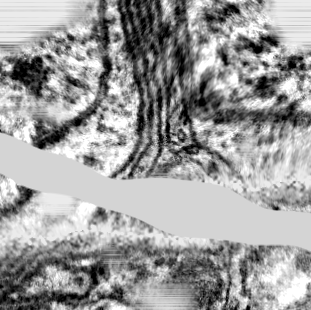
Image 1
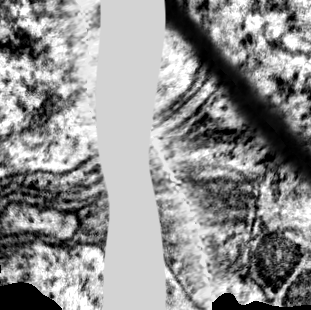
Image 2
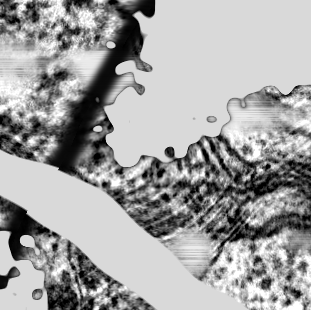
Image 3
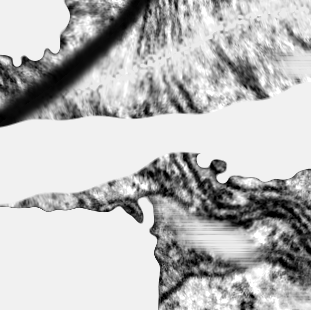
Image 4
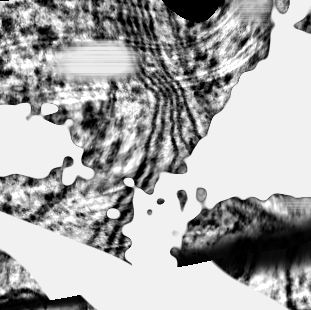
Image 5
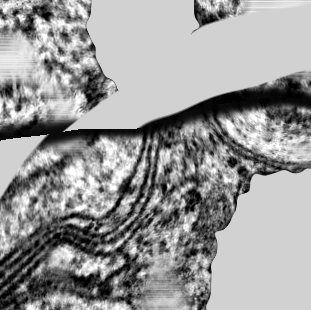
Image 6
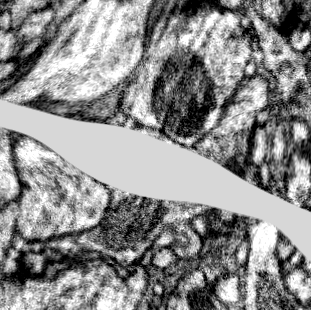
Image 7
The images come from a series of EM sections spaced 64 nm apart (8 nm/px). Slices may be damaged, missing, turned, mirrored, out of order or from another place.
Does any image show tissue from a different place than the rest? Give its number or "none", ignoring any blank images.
7

